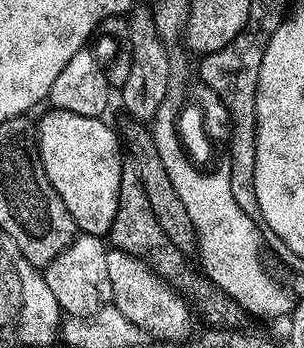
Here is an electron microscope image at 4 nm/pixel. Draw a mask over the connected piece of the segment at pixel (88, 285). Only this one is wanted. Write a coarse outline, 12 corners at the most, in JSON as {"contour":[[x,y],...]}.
{"contour":[[79,233],[44,267],[59,311],[111,301],[107,243]]}

